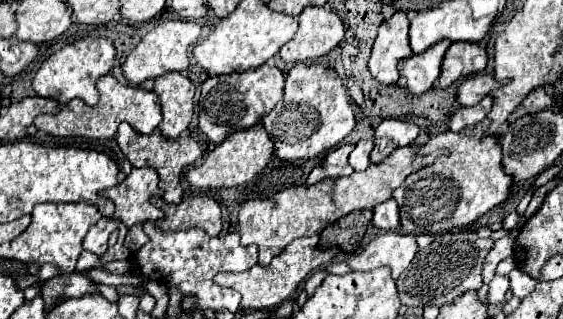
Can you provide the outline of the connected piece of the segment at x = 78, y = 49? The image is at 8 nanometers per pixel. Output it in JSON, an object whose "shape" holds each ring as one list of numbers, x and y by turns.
{"shape":[[107,38,75,40,41,64,41,68,33,78,33,90,37,92,37,96,57,100,61,106,73,98,79,98,85,104,95,104,97,102,95,82,113,68,113,60,115,60,115,46,111,40]]}

